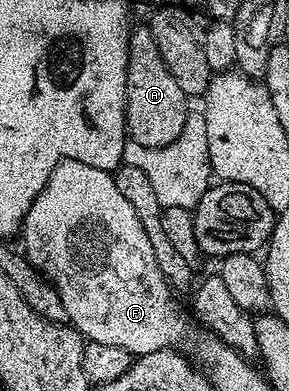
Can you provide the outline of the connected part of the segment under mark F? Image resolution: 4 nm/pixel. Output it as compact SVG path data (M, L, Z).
M64 159L50 173L46 185L30 205L30 209L24 215L22 224L22 254L53 287L56 288L58 297L62 297L64 314L67 322L75 327L85 340L101 343L102 345L118 345L121 349L126 349L133 357L139 357L146 353L163 351L175 348L176 343L184 339L184 334L188 331L188 315L184 312L184 307L175 299L174 288L166 281L162 269L158 269L158 261L154 261L154 249L150 245L150 237L146 237L146 229L142 229L142 221L138 221L138 213L134 213L134 208L130 206L130 201L122 197L118 189L115 178L109 172L98 169L94 165L86 165L77 159Z

